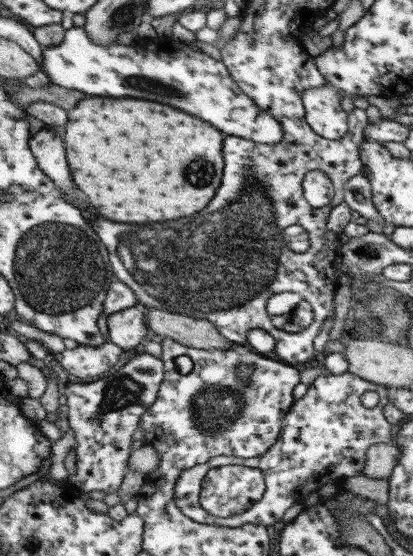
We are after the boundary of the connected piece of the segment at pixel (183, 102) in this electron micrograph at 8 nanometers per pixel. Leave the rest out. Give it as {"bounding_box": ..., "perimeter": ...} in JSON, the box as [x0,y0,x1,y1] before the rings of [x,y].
{"bounding_box":[42,26,283,145],"perimeter":[[[73,26],[66,30],[65,40],[60,45],[45,48],[42,71],[49,78],[50,84],[84,91],[88,95],[134,97],[134,99],[138,97],[138,99],[170,105],[174,109],[180,109],[188,115],[194,115],[214,125],[224,136],[233,135],[268,145],[277,144],[283,136],[280,124],[269,113],[258,109],[254,102],[241,92],[237,83],[229,77],[228,70],[221,61],[216,61],[194,46],[182,44],[179,41],[176,41],[176,49],[165,47],[160,43],[155,51],[146,51],[134,45],[126,46],[115,42],[97,44],[84,26]]]}

